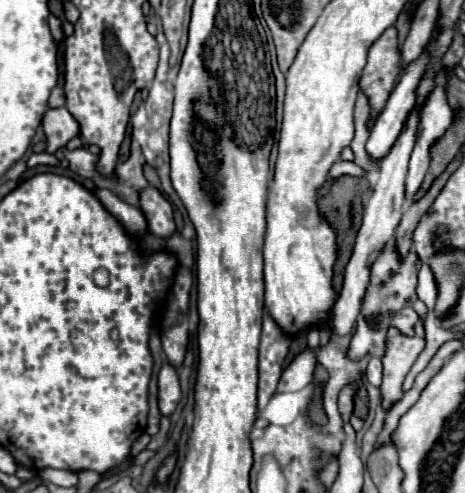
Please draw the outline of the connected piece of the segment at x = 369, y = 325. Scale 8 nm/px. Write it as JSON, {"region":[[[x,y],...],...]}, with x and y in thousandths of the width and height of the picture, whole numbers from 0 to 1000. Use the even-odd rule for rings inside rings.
{"region":[[[843,491],[830,495],[830,503],[817,515],[817,523],[804,531],[796,584],[791,584],[791,592],[783,600],[778,629],[774,629],[770,649],[766,649],[766,669],[757,677],[757,694],[753,694],[753,706],[748,706],[753,726],[766,730],[766,726],[778,726],[783,718],[822,722],[822,714],[826,714],[826,682],[830,682],[830,665],[834,661],[852,661],[869,677],[890,682],[886,661],[899,649],[899,637],[886,625],[869,621],[869,609],[895,588],[895,544],[890,544],[890,531],[895,531],[895,515],[890,511],[882,511],[873,519],[873,527],[860,531],[860,519],[852,515]],[[834,633],[852,633],[852,641],[839,645]]]}

